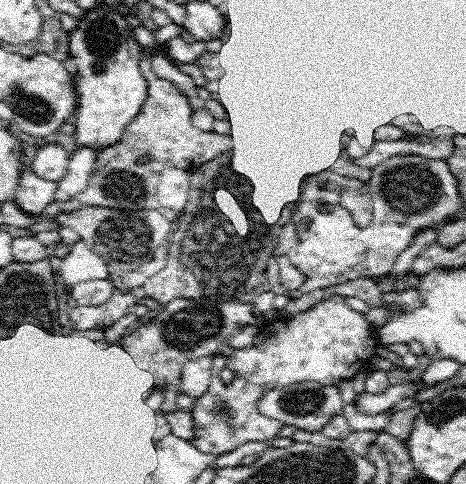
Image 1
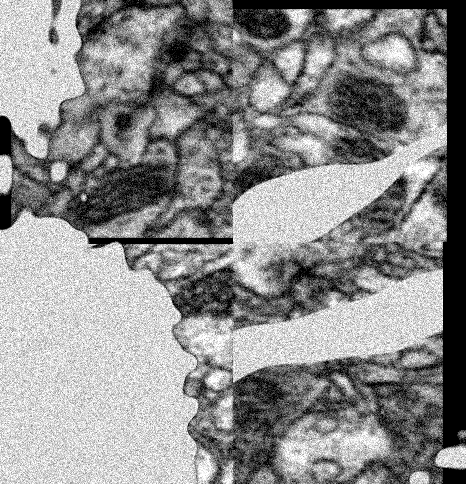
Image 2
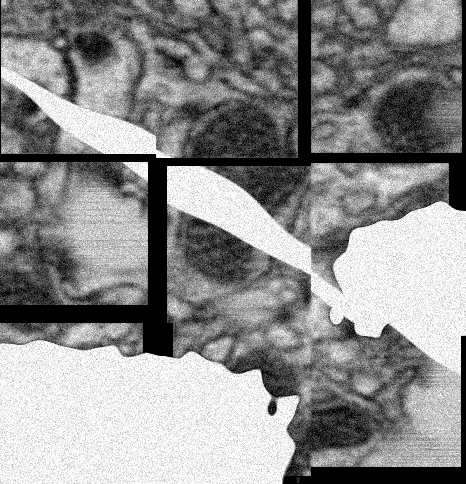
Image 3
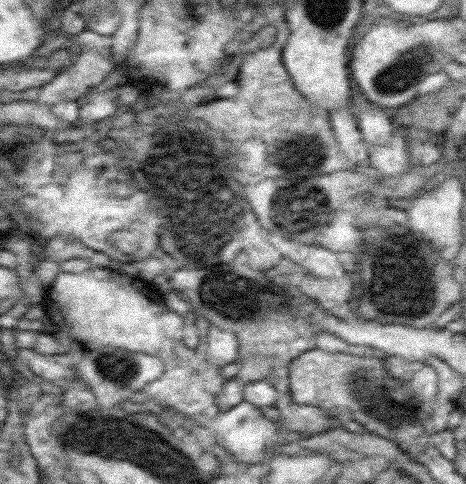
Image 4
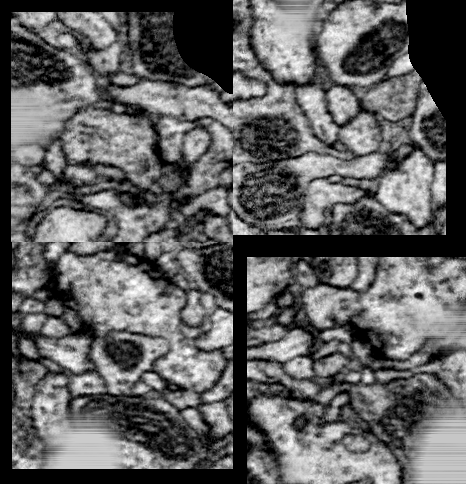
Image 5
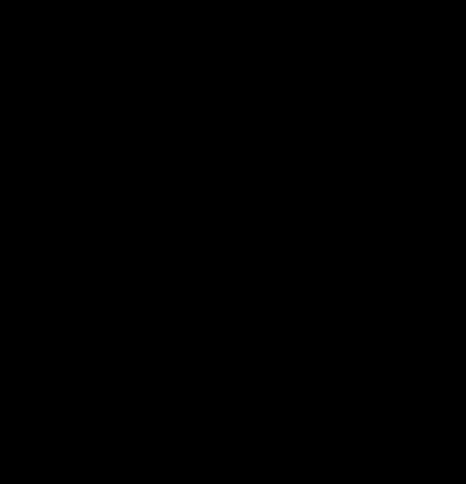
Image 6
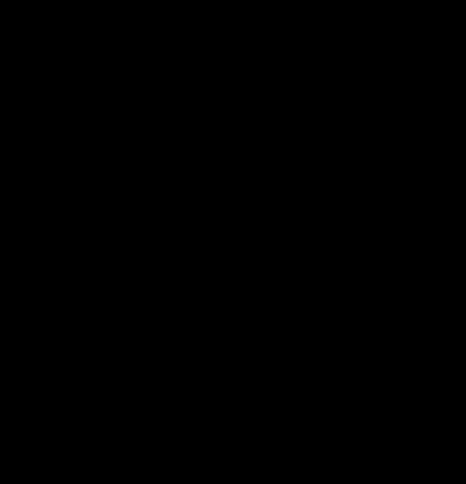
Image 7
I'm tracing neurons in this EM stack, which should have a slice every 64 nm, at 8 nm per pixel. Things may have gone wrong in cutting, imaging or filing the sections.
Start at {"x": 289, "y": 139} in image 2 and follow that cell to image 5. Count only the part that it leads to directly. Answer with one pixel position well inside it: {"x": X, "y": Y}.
{"x": 321, "y": 195}

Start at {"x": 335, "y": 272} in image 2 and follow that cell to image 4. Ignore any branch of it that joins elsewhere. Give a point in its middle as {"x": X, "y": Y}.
{"x": 117, "y": 78}

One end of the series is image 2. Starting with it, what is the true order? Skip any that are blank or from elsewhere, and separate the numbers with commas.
2, 5, 4, 1, 3

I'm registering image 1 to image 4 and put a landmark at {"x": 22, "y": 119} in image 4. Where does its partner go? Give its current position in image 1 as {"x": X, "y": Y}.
{"x": 404, "y": 158}

